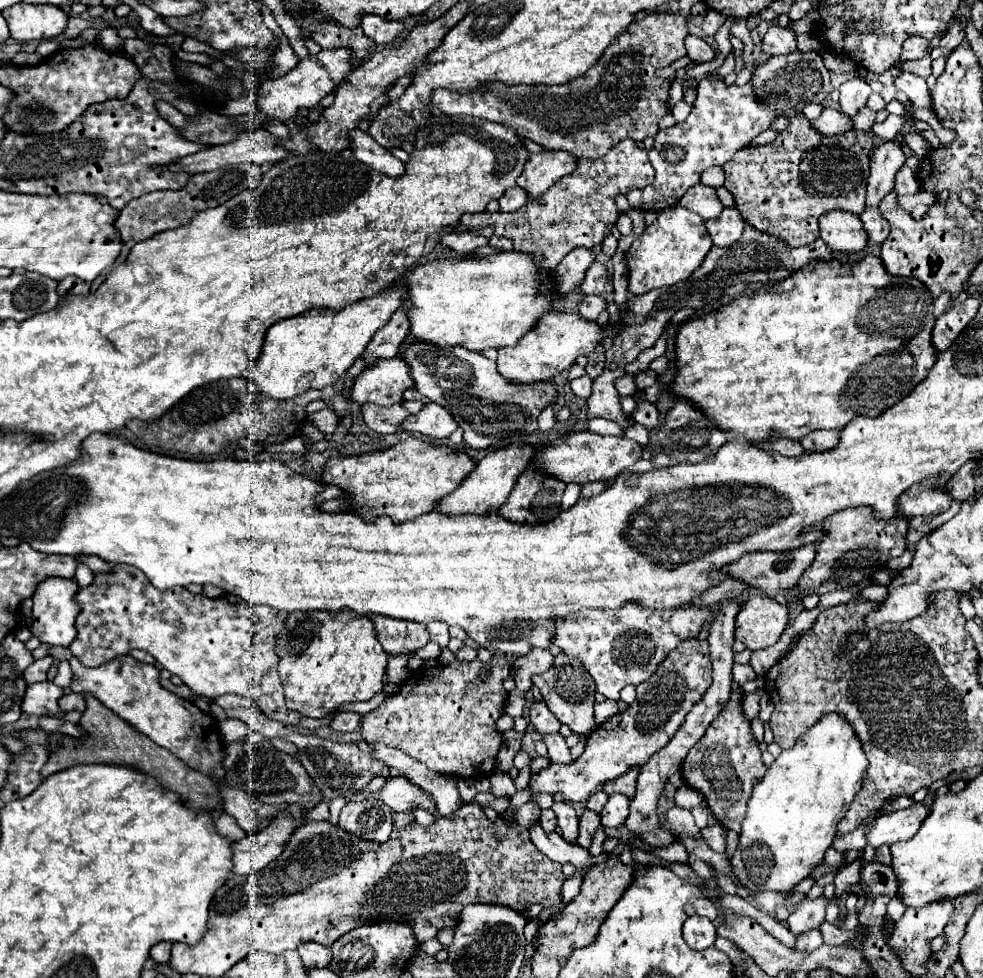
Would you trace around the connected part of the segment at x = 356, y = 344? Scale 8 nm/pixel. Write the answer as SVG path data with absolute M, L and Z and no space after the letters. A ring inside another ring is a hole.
M396 284L378 296L350 304L340 312L310 310L272 324L264 336L256 364L244 374L254 388L272 400L290 400L306 390L322 390L334 384L364 352L364 344L400 308Z

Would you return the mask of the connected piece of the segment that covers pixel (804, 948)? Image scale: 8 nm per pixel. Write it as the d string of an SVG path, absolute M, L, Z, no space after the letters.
M818 928L810 930L806 934L800 934L796 938L796 950L800 950L800 952L812 952L812 950L820 948L820 944L822 944L822 934Z

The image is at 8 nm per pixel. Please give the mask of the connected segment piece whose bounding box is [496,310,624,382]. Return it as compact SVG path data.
M550 310L544 314L538 324L524 334L522 340L514 348L498 348L498 372L502 372L508 380L516 382L532 382L532 380L550 380L558 376L562 370L568 370L578 356L588 356L598 342L610 336L618 336L624 328L624 320L620 318L616 324L606 324L604 328L598 322L584 320L580 314Z

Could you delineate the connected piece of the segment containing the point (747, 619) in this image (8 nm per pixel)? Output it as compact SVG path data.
M766 594L750 596L736 616L736 640L748 650L770 648L788 624L788 608Z

